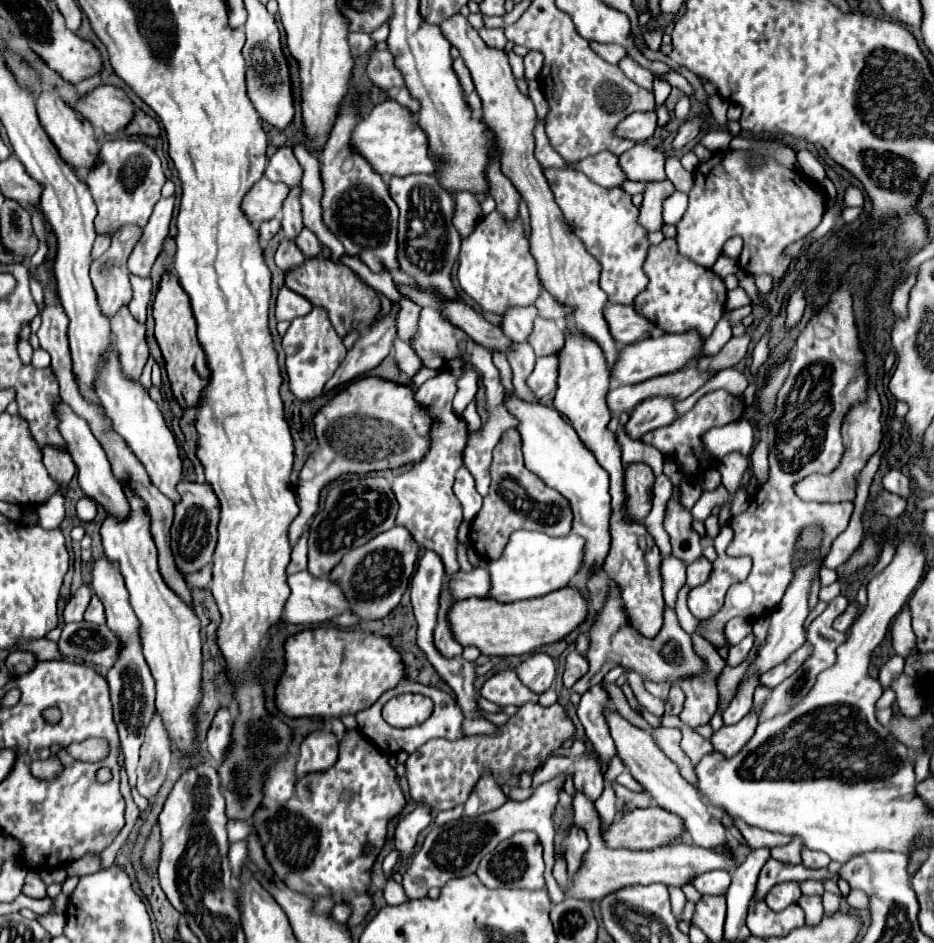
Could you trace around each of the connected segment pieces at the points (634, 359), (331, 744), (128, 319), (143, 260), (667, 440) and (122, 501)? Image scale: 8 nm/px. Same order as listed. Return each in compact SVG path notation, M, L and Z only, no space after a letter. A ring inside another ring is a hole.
M688 331L684 335L658 335L658 337L642 339L640 343L626 345L618 351L616 363L610 367L610 375L618 385L634 385L634 383L642 383L646 379L658 377L658 375L678 371L700 353L702 343L704 339L696 335L696 331Z
M312 731L300 745L300 759L296 763L296 775L312 771L326 771L338 759L338 739L332 731Z
M124 305L112 319L112 335L116 341L116 353L120 357L120 365L126 377L140 379L142 367L148 359L148 345L146 345L146 325L136 323L128 307Z
M174 195L168 199L160 199L156 203L154 213L152 213L148 225L144 227L144 235L128 259L130 273L140 275L140 277L150 277L154 261L158 259L158 255L164 249L172 213L174 213Z
M716 389L716 391L710 391L710 393L702 395L686 415L676 419L676 423L670 423L668 427L661 427L648 432L642 437L642 441L660 449L664 455L672 455L686 475L694 475L696 479L700 479L700 475L714 465L714 461L710 459L708 451L704 449L700 437L712 427L722 427L730 421L739 419L744 410L745 405L741 396L730 395L726 389Z
M60 403L58 415L60 415L60 433L62 433L62 437L64 437L66 443L68 443L68 449L70 449L70 453L72 453L72 461L76 463L78 485L80 485L80 489L84 491L84 495L90 497L90 499L94 499L96 503L100 503L108 515L112 515L112 517L116 517L116 519L118 519L118 517L120 517L120 519L128 519L128 515L130 515L128 497L126 497L122 485L120 485L120 483L116 481L116 477L112 475L110 463L108 463L108 459L106 459L106 455L104 455L104 449L100 447L98 439L94 439L94 435L92 435L92 431L90 431L88 423L84 423L84 419L76 417L76 415L70 411L70 407L68 407L66 403Z

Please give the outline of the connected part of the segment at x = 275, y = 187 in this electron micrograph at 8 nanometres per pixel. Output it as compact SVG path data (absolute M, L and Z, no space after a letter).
M262 177L250 191L244 195L244 215L250 219L252 227L258 227L262 221L280 217L282 203L288 197L288 187L284 183L272 183Z

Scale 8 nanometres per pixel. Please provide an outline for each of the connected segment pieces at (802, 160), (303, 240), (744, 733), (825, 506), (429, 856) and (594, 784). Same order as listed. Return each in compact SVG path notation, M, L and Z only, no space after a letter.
M800 149L800 151L796 151L796 161L798 161L798 165L802 167L802 171L804 171L810 179L822 181L822 179L826 177L822 163L820 163L808 149Z
M302 229L302 233L298 235L296 239L296 245L302 249L302 253L306 255L306 259L312 259L312 257L318 257L322 253L322 247L320 247L320 241L316 239L316 235L310 231L310 229Z
M750 711L742 721L738 721L732 727L720 727L712 733L710 743L714 743L714 749L722 755L736 755L740 747L748 741L750 735L754 735L754 729L758 725L758 711Z
M842 285L832 295L828 307L810 319L794 345L790 373L776 395L774 411L766 425L770 447L768 481L750 497L748 509L730 519L734 539L730 541L726 555L748 555L752 559L752 571L744 581L730 585L724 607L714 617L700 621L696 629L696 633L708 639L716 649L730 647L724 625L732 617L756 621L776 609L788 583L792 583L796 571L796 543L804 527L820 527L824 531L826 537L820 545L822 555L828 553L832 541L848 527L854 511L852 503L802 501L794 493L794 485L812 473L828 475L840 465L844 453L840 435L842 421L856 403L866 401L868 381L866 353L858 339L850 287Z
M566 773L556 775L552 781L542 783L540 787L534 789L532 797L518 803L518 801L506 801L502 807L480 815L480 817L462 817L458 821L450 821L440 827L432 827L428 837L424 839L424 845L420 851L414 855L408 871L404 873L404 893L408 899L422 899L426 897L426 891L432 887L444 887L452 877L462 877L470 875L476 871L480 863L480 855L490 853L502 839L508 839L516 831L532 829L538 833L543 846L543 859L545 862L544 878L546 887L554 902L561 902L564 899L564 893L552 875L555 864L554 858L554 823L552 823L552 811L556 811L558 797L564 789Z
M584 753L574 763L574 785L576 791L584 793L590 801L596 801L604 791L604 777L600 773L600 765L596 763L594 753Z

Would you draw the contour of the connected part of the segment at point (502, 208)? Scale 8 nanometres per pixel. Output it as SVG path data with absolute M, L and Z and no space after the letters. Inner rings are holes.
M492 161L488 167L488 181L490 181L490 195L496 201L496 211L506 219L514 221L518 217L518 203L520 203L520 193L516 187L512 187L510 179L502 175L500 163Z

